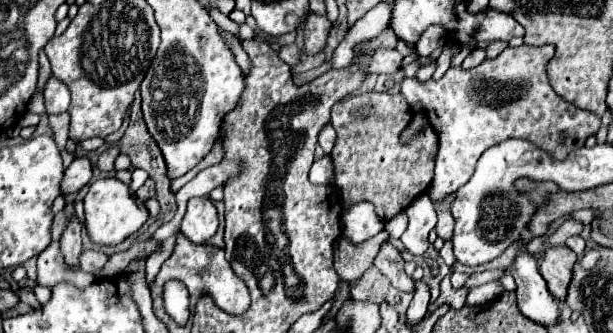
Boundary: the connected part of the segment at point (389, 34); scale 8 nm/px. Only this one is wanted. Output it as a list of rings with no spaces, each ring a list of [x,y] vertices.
[[[387,28],[387,30],[385,30],[381,36],[377,36],[375,40],[357,44],[357,46],[355,46],[355,58],[359,56],[359,48],[363,48],[363,46],[369,46],[369,50],[377,50],[377,48],[395,48],[397,42],[399,42],[399,40],[397,40],[397,36],[393,34],[393,30]]]

